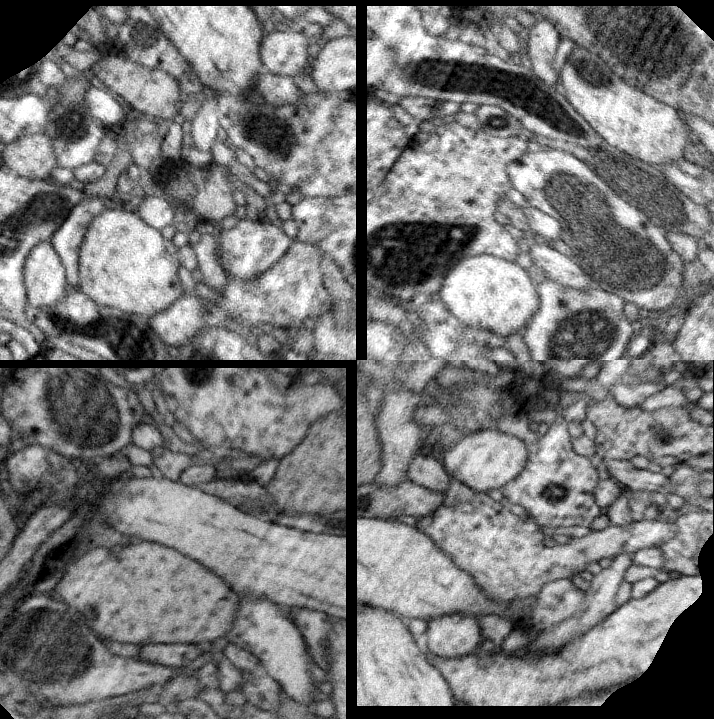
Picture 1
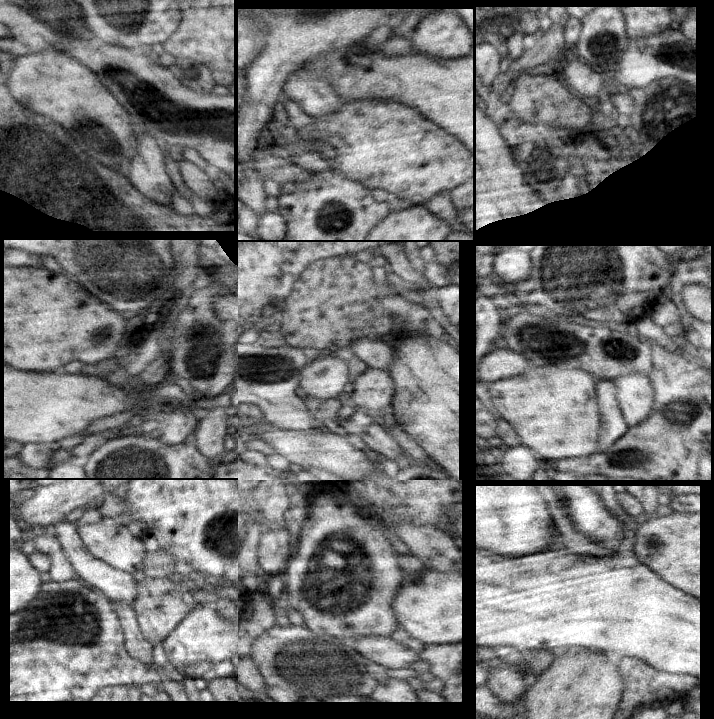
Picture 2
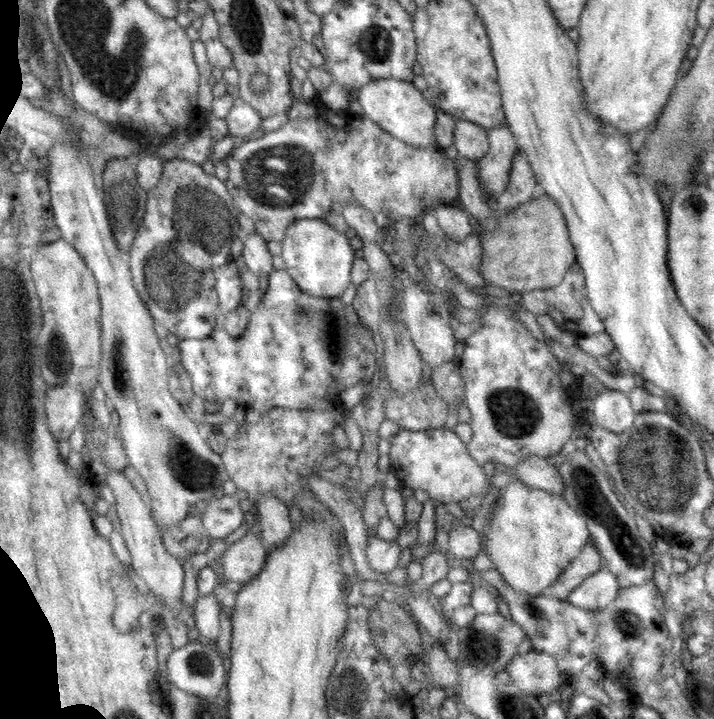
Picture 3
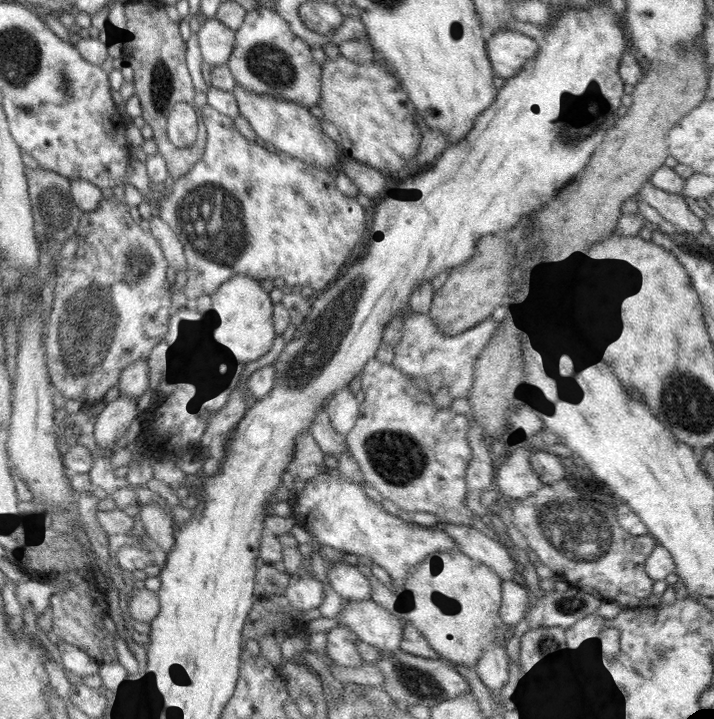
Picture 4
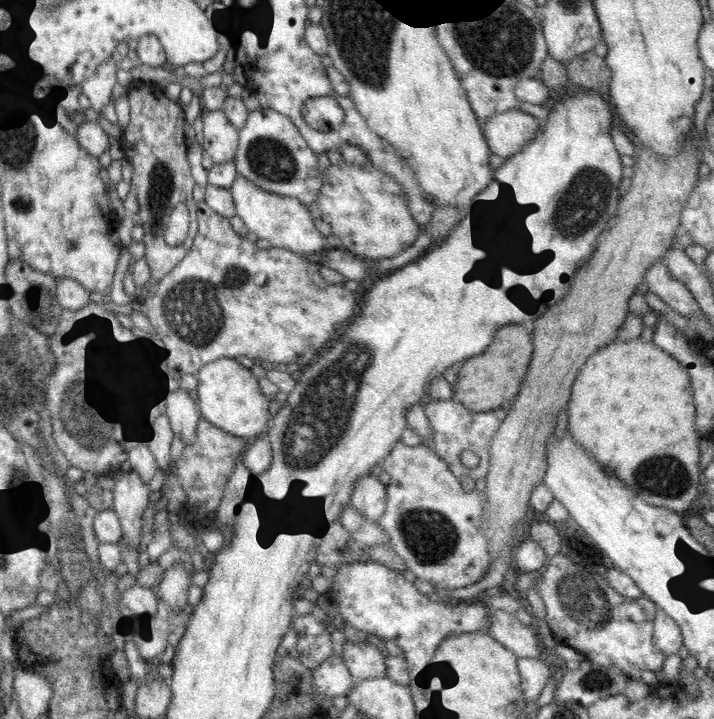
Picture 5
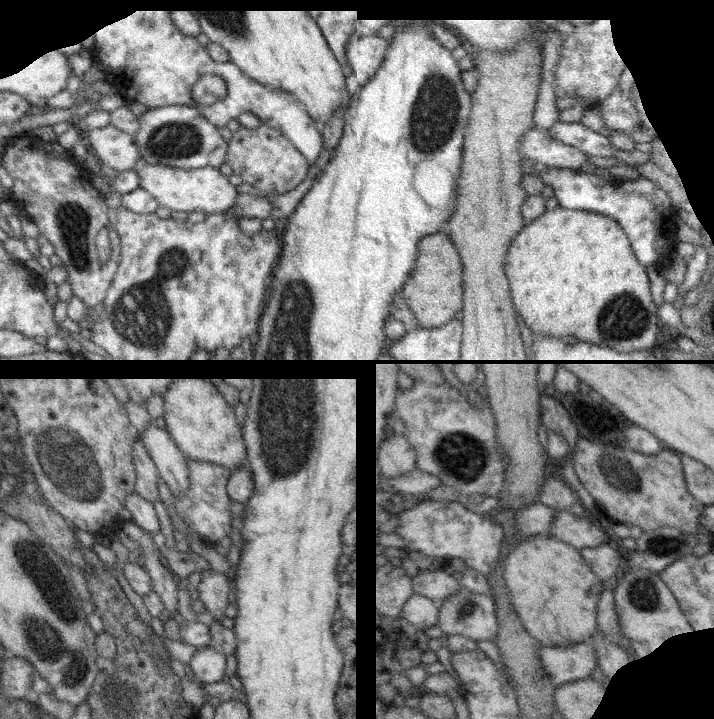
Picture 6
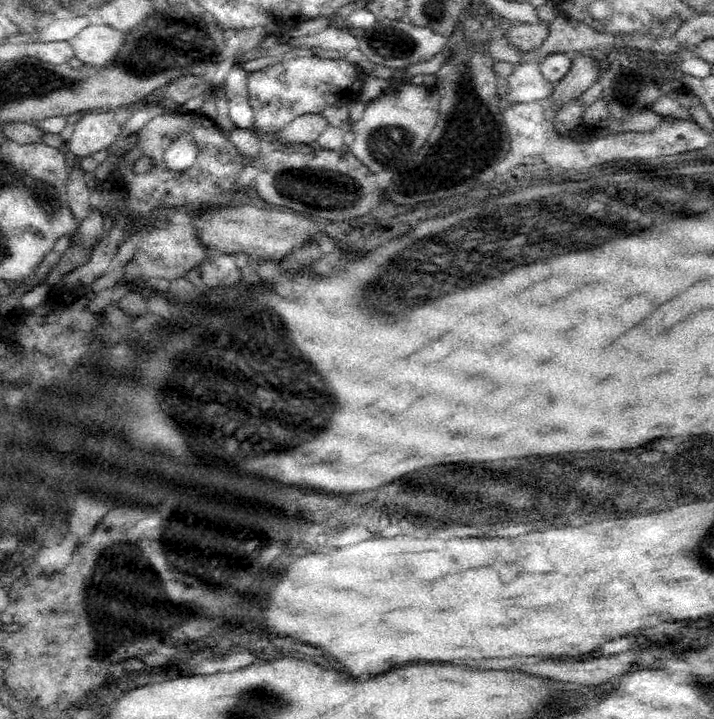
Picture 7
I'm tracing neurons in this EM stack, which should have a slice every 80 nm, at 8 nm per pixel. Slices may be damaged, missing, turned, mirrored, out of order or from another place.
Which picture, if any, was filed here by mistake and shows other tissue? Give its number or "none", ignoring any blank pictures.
7

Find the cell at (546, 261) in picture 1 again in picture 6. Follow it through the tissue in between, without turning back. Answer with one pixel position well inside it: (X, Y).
(170, 461)

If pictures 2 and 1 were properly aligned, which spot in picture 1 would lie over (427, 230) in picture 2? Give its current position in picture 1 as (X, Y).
(473, 462)

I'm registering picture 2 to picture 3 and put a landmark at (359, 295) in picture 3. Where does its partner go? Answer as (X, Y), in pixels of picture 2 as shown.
(54, 577)

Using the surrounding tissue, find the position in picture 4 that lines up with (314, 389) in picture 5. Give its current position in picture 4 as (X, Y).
(319, 314)

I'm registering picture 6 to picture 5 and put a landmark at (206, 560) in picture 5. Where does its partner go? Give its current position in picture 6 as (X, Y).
(235, 577)

